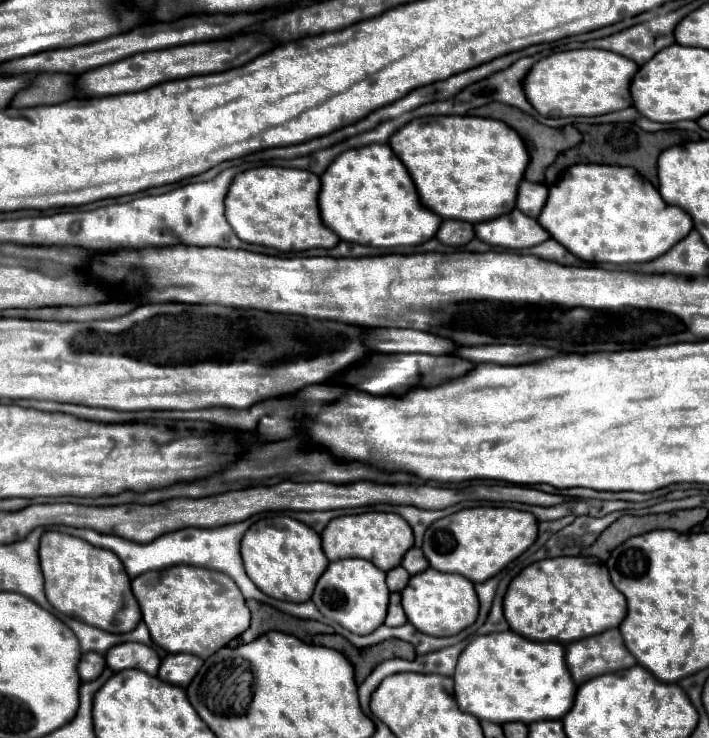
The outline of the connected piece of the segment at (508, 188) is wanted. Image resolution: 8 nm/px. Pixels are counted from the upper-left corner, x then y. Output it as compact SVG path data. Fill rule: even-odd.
M438 115L414 119L390 137L390 147L414 179L424 207L428 207L442 219L460 219L472 225L496 219L516 207L516 189L524 179L524 171L530 159L522 137L512 127L496 119L468 115Z

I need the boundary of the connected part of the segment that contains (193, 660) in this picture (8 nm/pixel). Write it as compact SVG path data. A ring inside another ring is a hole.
M186 653L168 655L160 665L158 677L172 685L186 687L186 685L190 685L192 677L198 673L200 665L202 665L202 659L196 655L186 655Z

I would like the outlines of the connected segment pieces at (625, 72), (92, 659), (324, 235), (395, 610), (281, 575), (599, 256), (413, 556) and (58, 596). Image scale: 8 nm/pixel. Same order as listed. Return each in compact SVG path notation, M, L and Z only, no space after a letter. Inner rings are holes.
M602 49L560 51L544 57L532 67L524 81L524 91L528 93L532 107L544 117L604 115L632 107L628 85L636 69L638 65L634 61L628 61L628 57L620 57Z
M84 653L82 659L80 659L80 665L78 665L78 673L80 673L82 681L94 681L102 673L104 667L106 667L104 655L100 655L100 653Z
M256 167L234 177L226 197L226 219L234 233L254 245L272 247L282 253L306 251L314 247L336 247L340 237L326 229L320 221L316 197L320 193L320 177L304 169Z
M392 593L390 595L390 607L388 607L388 617L384 621L384 625L388 627L400 627L404 625L408 619L406 619L406 613L400 605L400 593Z
M286 515L264 517L256 521L242 539L244 569L252 583L272 599L304 603L310 601L318 577L328 567L320 535L302 521Z
M574 165L570 167L560 181L550 185L548 201L538 217L540 225L550 233L552 239L560 241L570 253L590 263L646 263L664 255L676 241L684 239L692 231L692 217L676 205L664 205L660 193L650 181L638 175L632 167L618 165Z
M412 547L412 549L404 555L402 567L404 567L410 575L416 575L416 573L422 573L422 571L426 571L426 569L428 569L428 559L424 557L422 549Z
M46 531L40 541L40 565L46 579L46 599L56 611L110 633L128 633L140 623L140 607L130 591L130 577L116 553L72 535Z

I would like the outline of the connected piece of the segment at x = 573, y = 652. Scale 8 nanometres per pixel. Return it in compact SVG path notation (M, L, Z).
M608 629L600 635L592 635L566 645L566 665L576 685L604 675L616 673L636 665L632 653L628 653L618 629Z

